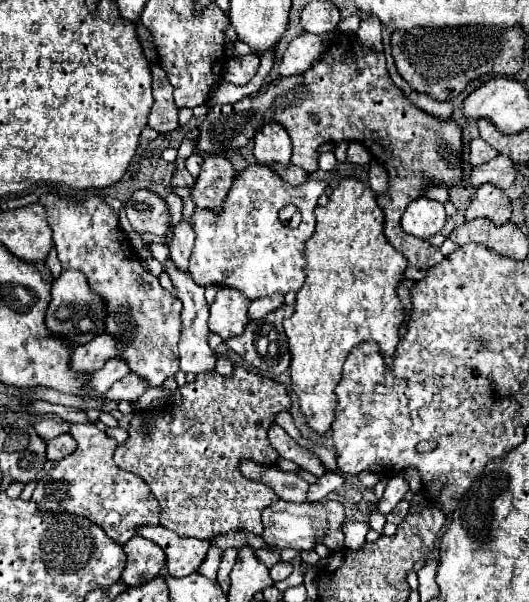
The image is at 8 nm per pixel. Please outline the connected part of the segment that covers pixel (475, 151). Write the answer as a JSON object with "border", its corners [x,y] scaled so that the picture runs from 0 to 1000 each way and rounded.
{"border":[[[898,229],[898,233],[887,236],[887,272],[909,276],[909,272],[924,269],[936,259],[940,259],[940,252],[932,246],[924,246],[924,239],[917,233]]]}

